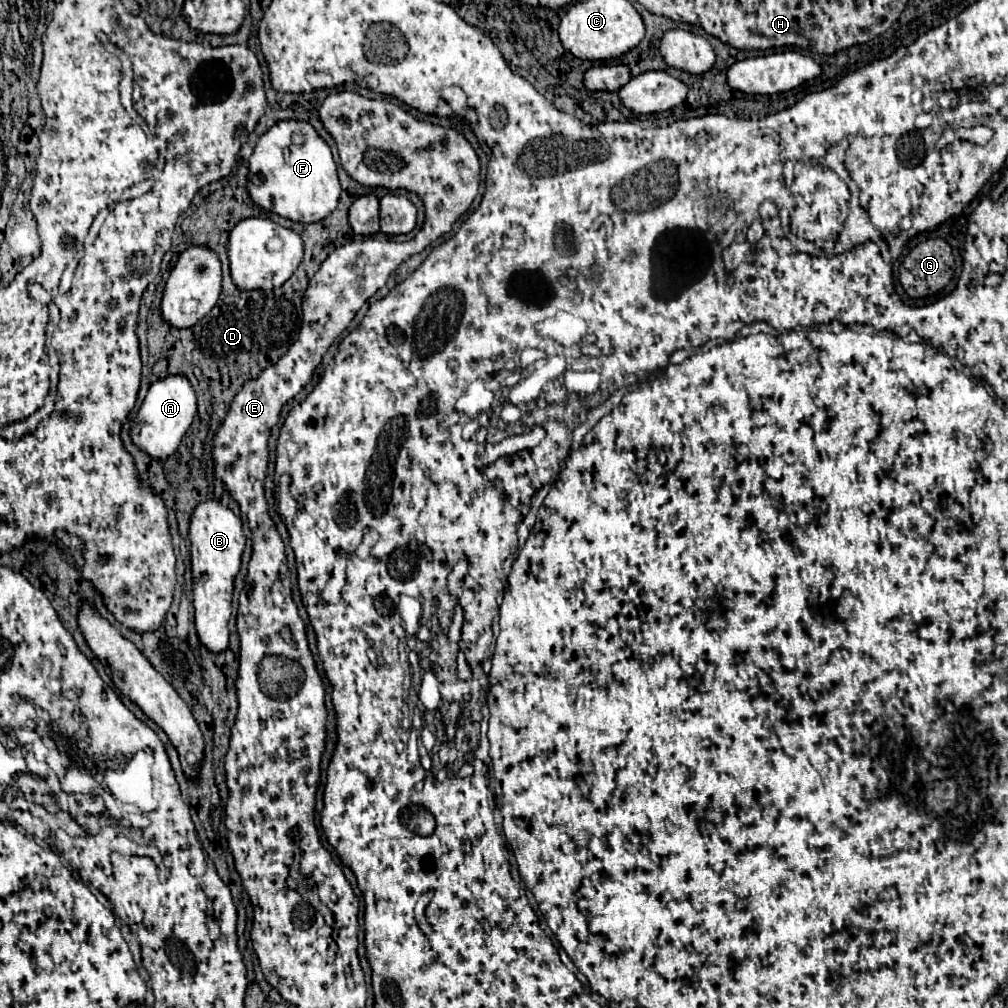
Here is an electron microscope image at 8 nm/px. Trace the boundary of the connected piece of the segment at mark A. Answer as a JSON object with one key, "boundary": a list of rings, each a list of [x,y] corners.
{"boundary":[[[168,375],[150,385],[148,395],[136,415],[136,423],[132,429],[132,441],[142,451],[146,451],[150,457],[166,459],[178,449],[196,413],[198,413],[198,399],[196,399],[196,391],[192,383],[184,375]]]}

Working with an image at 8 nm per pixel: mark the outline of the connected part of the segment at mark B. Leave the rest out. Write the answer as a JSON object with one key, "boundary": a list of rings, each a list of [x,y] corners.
{"boundary":[[[206,499],[192,513],[190,539],[192,539],[190,557],[194,575],[196,633],[212,653],[220,653],[228,647],[228,621],[232,615],[234,579],[242,567],[246,535],[240,517],[230,507],[222,505],[218,499]]]}

